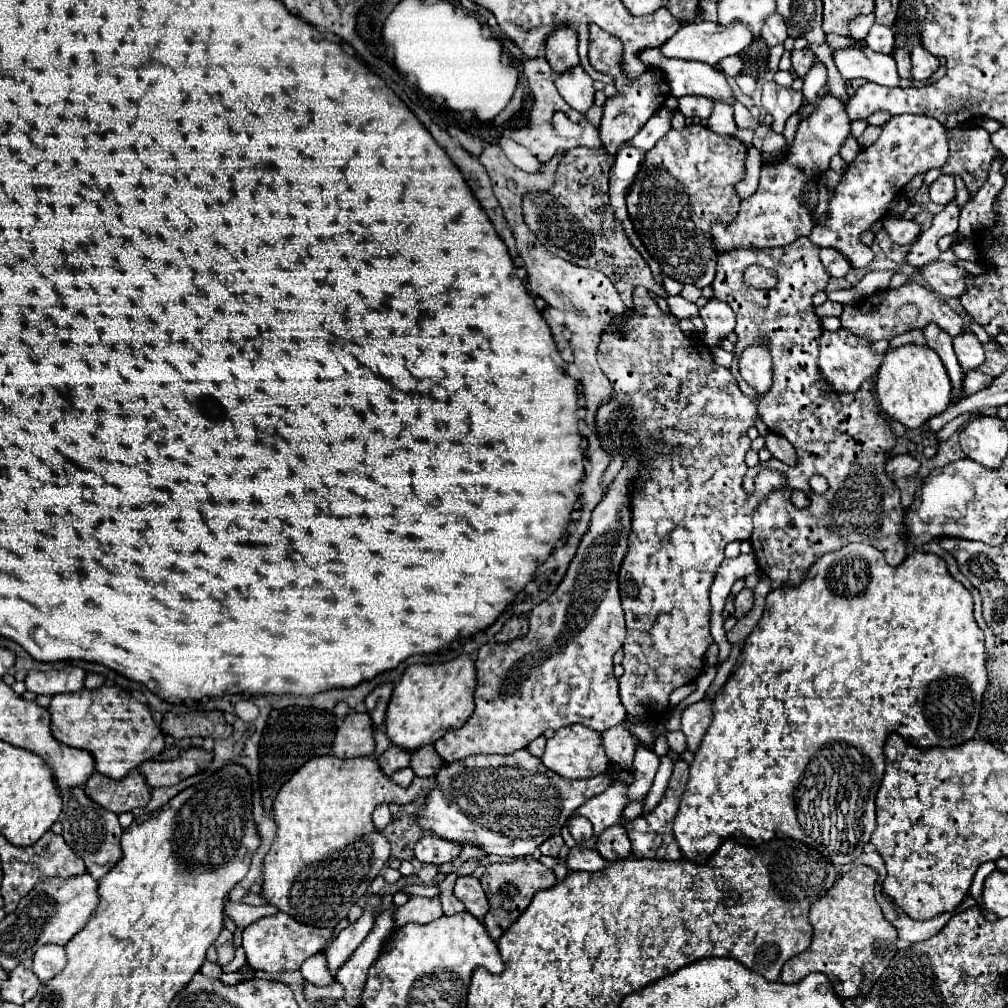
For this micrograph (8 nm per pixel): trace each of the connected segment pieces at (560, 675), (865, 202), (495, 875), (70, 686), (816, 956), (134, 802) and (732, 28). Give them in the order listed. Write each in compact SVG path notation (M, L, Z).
M634 456L632 460L628 460L624 466L622 466L622 472L620 476L612 482L608 494L602 498L602 502L594 508L592 512L592 518L590 518L590 524L588 524L588 530L586 534L582 536L578 548L576 548L576 556L572 558L570 566L568 566L568 572L564 574L564 580L556 586L556 592L552 592L544 602L536 604L530 612L530 632L524 636L524 638L516 638L516 640L510 640L510 642L488 642L484 644L478 654L476 654L476 670L478 670L478 686L476 686L476 696L474 696L474 702L476 702L476 710L474 714L468 718L468 722L454 730L454 732L448 732L444 738L436 740L434 746L440 754L440 758L444 762L454 762L454 760L460 760L460 758L466 758L470 754L512 754L524 746L528 746L534 738L542 736L544 732L548 730L558 730L558 728L564 728L564 726L570 726L570 724L584 724L584 726L590 726L592 730L598 730L598 732L604 732L620 722L624 722L628 718L626 714L626 708L624 704L620 702L620 696L618 696L618 680L614 678L612 674L612 656L622 648L622 642L626 638L626 624L624 624L624 612L622 612L622 604L620 604L620 594L618 594L618 568L622 564L622 558L626 554L626 546L628 546L628 532L630 532L630 488L632 488L632 480L636 478L636 468L640 468L640 462L638 462L638 456Z
M912 114L892 116L892 118L882 126L880 138L878 138L870 148L860 150L858 156L856 156L856 160L854 160L854 162L848 166L848 170L844 172L840 184L838 184L836 190L834 190L834 198L830 200L830 208L828 208L830 218L828 218L824 224L816 224L816 226L812 228L810 240L816 242L820 248L824 248L824 246L838 248L842 254L848 256L848 260L850 260L850 264L852 264L854 268L866 268L866 266L872 262L872 250L860 242L860 234L862 234L864 230L870 230L870 224L872 224L872 222L884 218L884 214L888 212L888 202L900 194L900 190L904 188L904 184L908 184L914 174L918 174L918 172L928 172L930 168L944 166L946 160L948 160L946 128L944 128L936 118L912 116Z
M526 856L526 858L516 858L516 860L510 860L510 862L488 864L484 876L480 878L480 882L482 882L482 888L484 888L484 892L488 896L488 902L490 902L488 914L484 916L482 922L484 922L490 938L494 942L498 942L498 938L504 934L504 930L528 908L532 896L538 890L552 888L556 884L556 876L542 862Z
M66 666L62 670L48 672L28 672L26 688L34 694L60 694L60 692L78 692L84 688L86 672L78 666Z
M854 866L850 872L846 872L826 892L826 896L822 896L816 904L812 904L812 910L810 910L810 924L814 928L812 944L804 954L794 956L792 960L788 960L784 964L782 974L780 974L782 982L792 984L792 982L802 980L810 972L822 972L822 974L828 976L828 980L834 986L836 996L840 996L840 998L854 998L854 996L868 996L870 994L874 982L880 978L882 972L886 970L888 962L896 954L896 940L898 940L896 930L892 928L892 924L888 924L888 920L884 920L884 914L880 912L880 906L874 900L876 878L878 878L878 872L874 868L870 868L870 866Z
M138 770L128 772L122 780L112 780L100 772L92 772L86 782L86 794L106 810L114 814L142 808L150 800L150 790L144 776Z
M692 22L692 24L682 24L680 30L666 40L664 46L660 46L662 56L666 58L680 58L680 60L700 60L706 64L716 66L722 58L732 56L742 52L750 42L752 42L754 34L750 32L748 26L744 24L728 24L728 26L720 26L714 22Z

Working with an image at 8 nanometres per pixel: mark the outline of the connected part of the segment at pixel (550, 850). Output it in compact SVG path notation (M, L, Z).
M554 834L554 836L550 836L550 838L540 846L540 852L556 858L556 856L558 856L558 852L560 852L560 848L562 848L562 844L564 844L562 836L560 836L560 834Z

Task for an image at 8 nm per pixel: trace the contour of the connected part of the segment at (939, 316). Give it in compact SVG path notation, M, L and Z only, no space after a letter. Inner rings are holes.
M916 282L904 284L896 290L888 288L884 292L878 292L878 294L872 294L868 298L860 300L854 306L844 306L840 322L842 322L842 328L846 328L848 332L862 336L870 342L882 340L882 338L888 340L910 328L924 328L924 324L930 324L930 322L936 322L950 336L956 336L962 332L962 324L964 324L964 320L948 304L944 304L944 300L940 296L936 296L926 286L916 284Z

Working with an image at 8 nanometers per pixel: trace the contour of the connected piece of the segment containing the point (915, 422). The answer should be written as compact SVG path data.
M906 344L900 348L888 348L882 356L876 380L876 396L882 410L892 420L902 422L906 428L920 428L928 418L946 410L952 400L952 386L942 360L928 346Z

